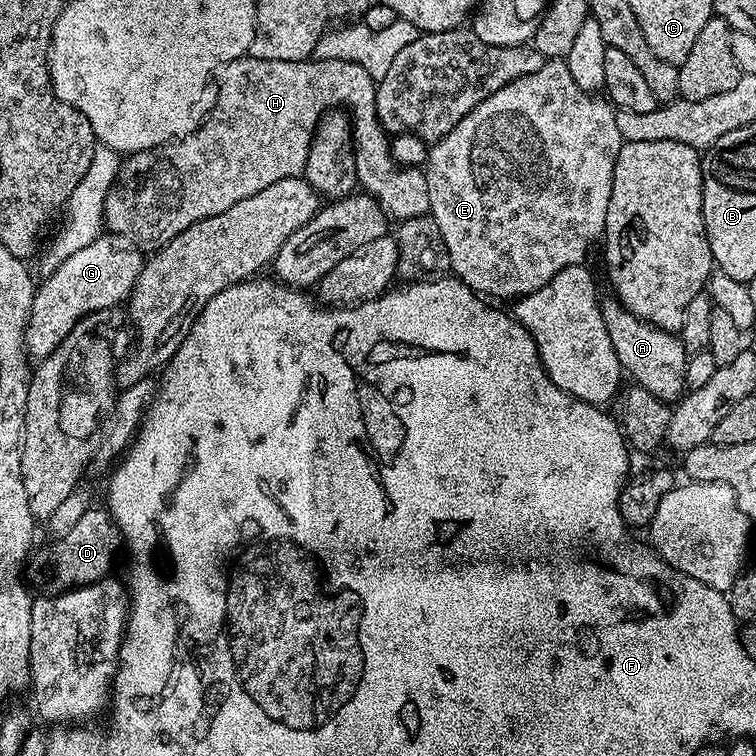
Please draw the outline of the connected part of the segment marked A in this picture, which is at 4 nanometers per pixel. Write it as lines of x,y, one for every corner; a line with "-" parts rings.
615,298
601,299
600,309
602,322
606,322
606,330
610,334
610,342
614,342
614,354
618,354
621,369
627,375
629,372
639,387
650,390
654,398
669,402
679,401
688,388
686,366
690,355
679,335
638,318

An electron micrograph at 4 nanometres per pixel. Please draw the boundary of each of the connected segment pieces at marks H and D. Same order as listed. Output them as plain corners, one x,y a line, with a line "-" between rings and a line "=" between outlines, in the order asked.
249,54
223,65
223,72
220,89
216,92
216,105
205,120
203,117
196,131
163,148
153,148
151,152
133,152
121,163
116,182
104,199
104,228
109,233
120,232
121,241
135,246
141,253
151,254
163,244
170,243
194,222
222,214
222,210
230,210
234,202
242,202
242,198
250,198
250,194
258,194
266,190
266,186
282,182
282,178
300,176
310,154
312,135
316,133
321,118
325,112
339,109
344,106
340,104
344,103
348,103
347,111
352,121
352,143
359,187
368,195
375,196
393,221
410,220
428,212
428,173
423,167
399,168
392,161
392,152
388,149
390,136
380,124
376,113
377,85
362,66
345,60
315,58
298,62
274,62
270,58
254,58
=
89,506
70,526
70,530
59,533
44,549
33,551
26,564
26,576
31,587
48,594
67,592
69,588
81,588
105,579
112,568
112,559
122,552
120,527
114,523
107,507

